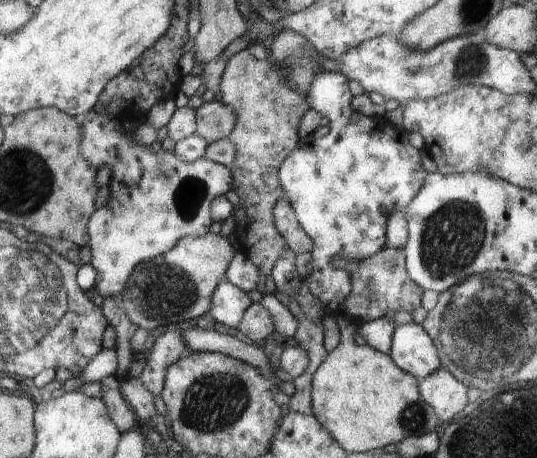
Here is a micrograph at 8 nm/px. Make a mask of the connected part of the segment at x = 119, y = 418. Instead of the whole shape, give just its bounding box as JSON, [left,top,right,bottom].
[100,375,140,435]

